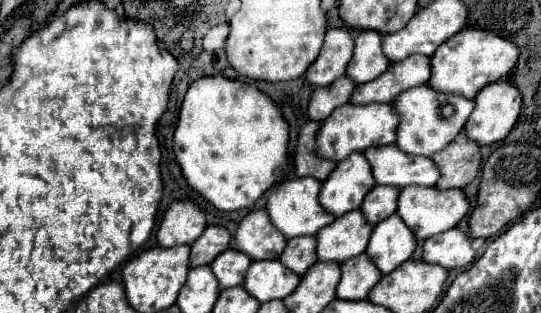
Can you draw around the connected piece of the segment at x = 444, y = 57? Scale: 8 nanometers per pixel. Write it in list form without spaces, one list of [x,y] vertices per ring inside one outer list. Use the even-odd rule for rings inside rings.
[[[466,27],[448,41],[444,41],[440,49],[436,49],[436,53],[430,57],[432,73],[428,85],[440,93],[454,93],[466,99],[474,99],[480,87],[508,77],[516,61],[518,61],[518,47],[512,45],[512,41],[496,37],[494,33],[482,29]]]

